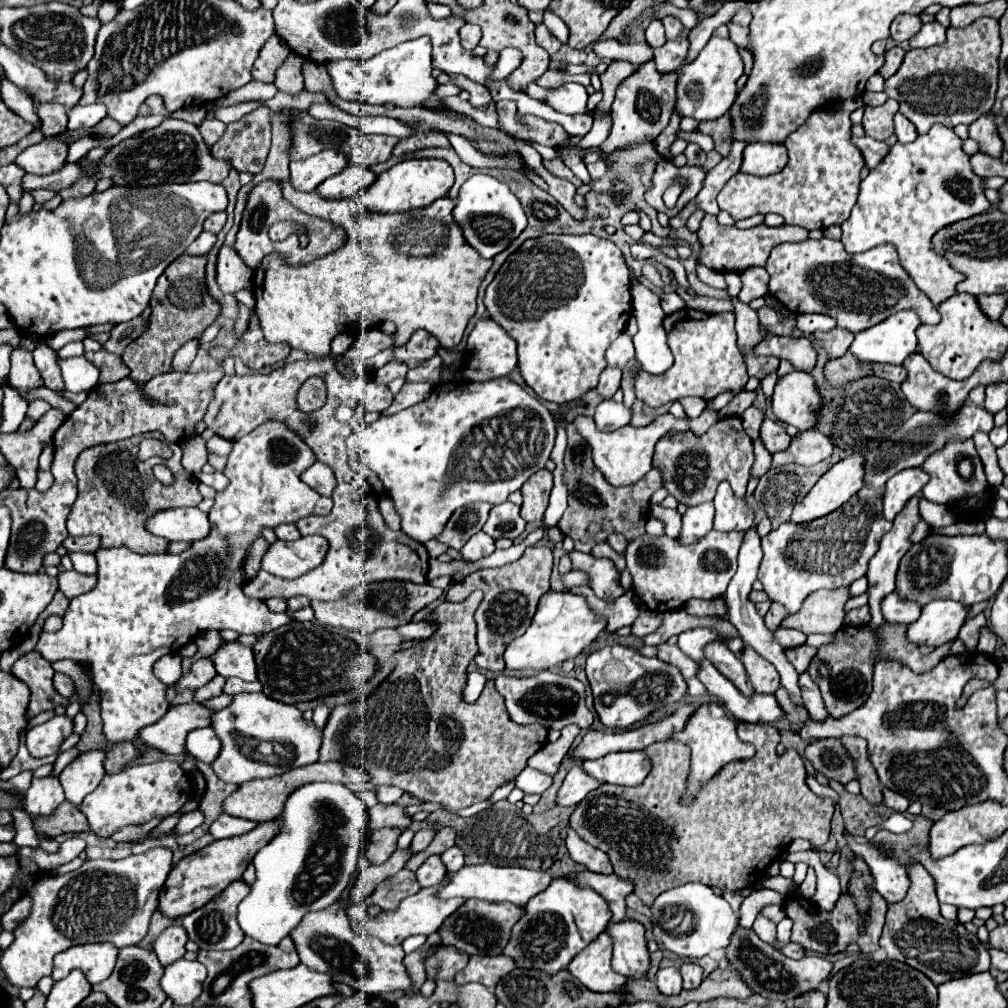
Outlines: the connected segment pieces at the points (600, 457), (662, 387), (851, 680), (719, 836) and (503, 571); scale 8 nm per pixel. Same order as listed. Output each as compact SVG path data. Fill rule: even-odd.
M664 413L660 417L656 417L656 423L650 423L646 427L632 427L632 425L624 425L616 431L600 431L594 425L592 417L576 417L572 421L572 425L576 427L576 431L590 443L592 447L592 457L594 457L594 465L602 471L602 475L606 477L606 481L614 487L622 487L622 485L634 485L634 481L640 481L650 469L652 469L652 455L654 455L654 445L658 443L658 439L666 433L666 431L686 431L690 427L690 417L684 419L676 419L670 413Z
M684 307L672 315L664 317L664 329L668 335L668 347L674 355L674 363L668 371L660 375L644 373L636 369L632 375L632 385L636 399L648 407L660 407L672 403L686 395L714 399L724 391L742 391L748 381L744 353L738 347L738 335L734 331L736 315L728 313L704 313L690 307Z
M886 623L878 629L872 629L868 625L844 625L838 633L834 633L832 643L818 647L816 657L812 657L812 665L808 667L810 675L808 673L800 675L800 691L802 691L802 699L804 699L804 705L810 713L810 717L816 721L822 721L828 713L832 717L842 717L842 715L858 709L870 695L872 673L874 673L874 665L878 659L882 659L882 657L895 659L908 665L916 673L924 673L924 671L932 669L940 659L949 655L950 648L955 641L936 647L930 655L924 657L924 655L920 655L916 645L912 645L904 639L904 633L906 633L906 627L902 624L888 625ZM820 691L822 691L822 697L820 697Z
M740 721L738 733L742 741L756 747L756 755L746 761L732 761L724 765L724 769L712 777L692 805L680 805L680 795L686 789L686 773L690 767L688 745L672 739L652 743L644 749L652 761L652 771L644 783L636 787L600 785L600 789L594 789L588 793L588 797L584 797L584 801L580 801L580 805L576 805L570 817L570 827L586 843L610 857L614 873L626 881L632 881L634 893L646 905L652 905L660 893L690 881L712 885L730 893L748 889L756 883L756 879L764 877L770 863L780 859L792 839L809 840L814 848L820 848L828 841L834 801L822 799L810 791L802 757L794 749L778 755L776 747L780 743L780 733L772 725L748 725Z
M536 545L536 547L526 547L524 555L514 563L508 563L498 569L480 569L448 589L446 601L458 601L458 597L468 597L476 589L484 593L484 599L474 615L478 625L478 653L474 661L480 669L496 673L504 669L502 661L504 649L512 639L516 639L530 627L540 597L550 589L550 573L552 573L552 551L546 545Z

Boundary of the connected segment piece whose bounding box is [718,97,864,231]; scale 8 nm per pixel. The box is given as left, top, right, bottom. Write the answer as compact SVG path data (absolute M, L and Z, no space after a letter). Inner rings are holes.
M862 97L848 99L834 115L814 111L806 123L788 135L788 165L784 171L770 177L752 177L736 173L718 193L718 205L734 219L746 219L756 213L778 213L786 225L800 225L808 231L842 225L852 211L862 169L862 153L852 145L850 113L862 107Z

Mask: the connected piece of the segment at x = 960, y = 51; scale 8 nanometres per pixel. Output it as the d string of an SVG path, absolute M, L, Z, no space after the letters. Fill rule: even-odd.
M980 17L972 25L956 29L948 27L944 45L934 45L932 49L910 49L894 73L892 79L886 79L884 93L900 103L900 113L914 123L918 133L928 133L934 123L942 123L946 127L956 127L958 123L970 125L984 113L990 113L994 107L996 95L996 79L998 79L998 55L1000 55L1000 23L998 19Z

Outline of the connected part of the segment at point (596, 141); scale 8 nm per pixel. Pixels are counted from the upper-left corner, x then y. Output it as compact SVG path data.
M596 109L592 111L592 117L594 117L594 125L590 129L590 133L584 135L580 147L598 147L602 145L602 141L608 137L610 133L610 123L612 123L612 117L608 113L598 113Z

